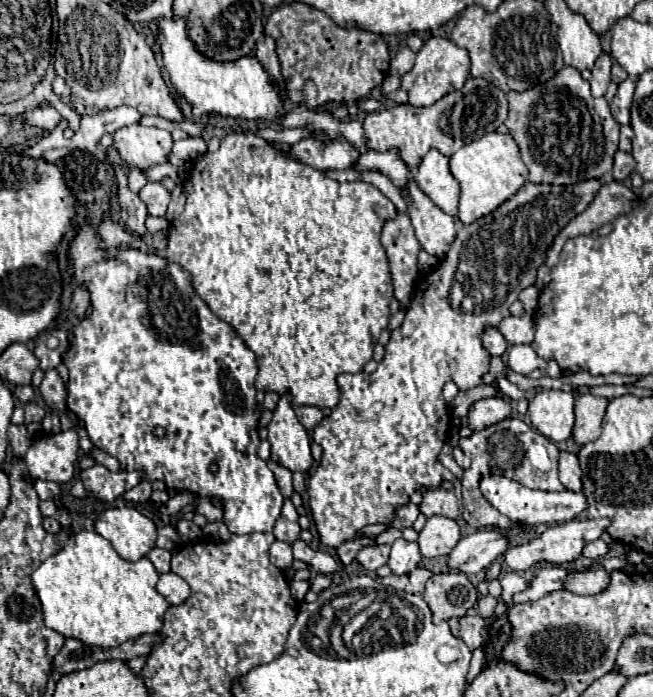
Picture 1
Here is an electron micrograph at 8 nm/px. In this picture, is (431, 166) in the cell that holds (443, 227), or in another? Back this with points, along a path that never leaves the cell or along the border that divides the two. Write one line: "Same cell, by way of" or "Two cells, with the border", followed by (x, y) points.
Two cells, with the border (411, 178), (417, 183), (417, 186), (439, 208), (441, 208), (441, 210), (443, 210), (443, 212), (446, 212), (447, 214), (454, 216), (456, 219)

